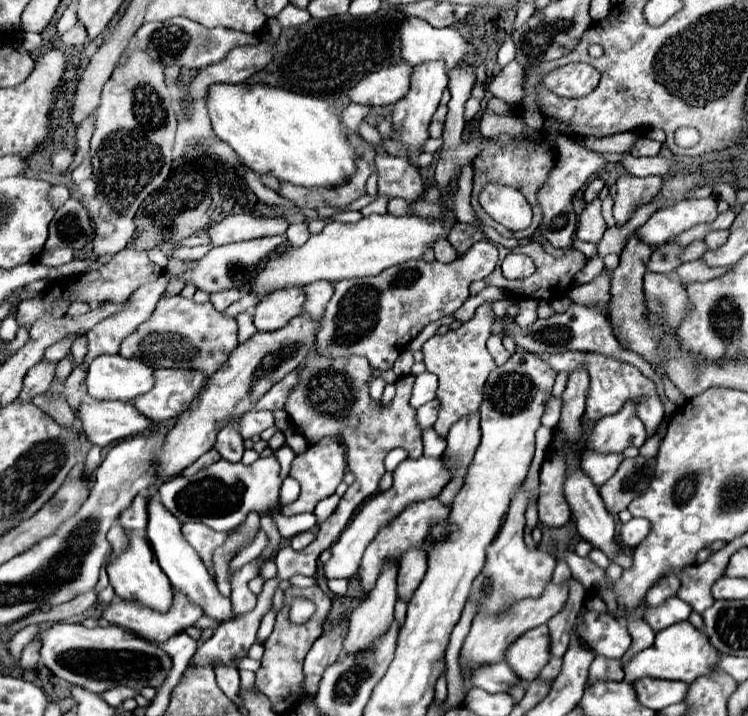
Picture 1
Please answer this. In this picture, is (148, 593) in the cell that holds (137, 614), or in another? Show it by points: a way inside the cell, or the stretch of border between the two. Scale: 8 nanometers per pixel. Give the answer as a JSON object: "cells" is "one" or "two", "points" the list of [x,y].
{"cells":"two","points":[[117,598],[134,602],[138,601],[148,608],[167,612],[172,603],[172,588]]}

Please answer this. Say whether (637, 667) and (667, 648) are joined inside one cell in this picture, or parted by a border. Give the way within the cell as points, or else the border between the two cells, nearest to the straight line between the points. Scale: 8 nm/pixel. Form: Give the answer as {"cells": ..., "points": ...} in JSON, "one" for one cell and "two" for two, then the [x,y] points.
{"cells":"one","points":[[654,656]]}

